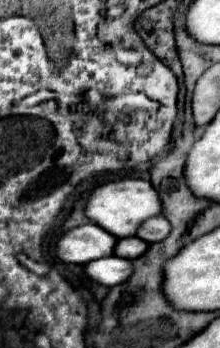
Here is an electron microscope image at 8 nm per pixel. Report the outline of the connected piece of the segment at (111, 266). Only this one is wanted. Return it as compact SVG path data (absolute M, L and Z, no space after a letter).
M109 255L109 257L89 261L87 265L83 265L83 271L91 281L105 287L113 287L125 281L125 277L129 277L131 261L121 261L121 257Z

